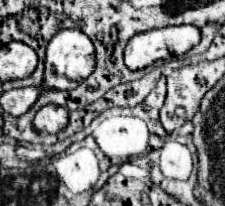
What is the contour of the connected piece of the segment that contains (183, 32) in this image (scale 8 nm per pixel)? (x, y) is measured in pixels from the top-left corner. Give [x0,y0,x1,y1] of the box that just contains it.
[125,26,201,70]

